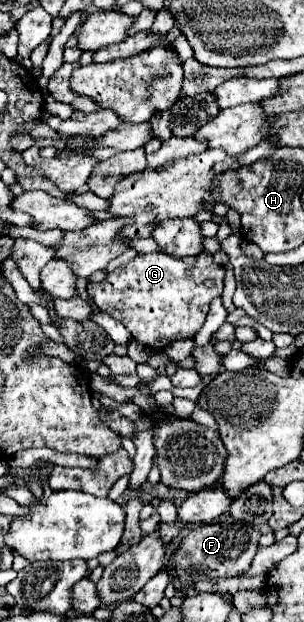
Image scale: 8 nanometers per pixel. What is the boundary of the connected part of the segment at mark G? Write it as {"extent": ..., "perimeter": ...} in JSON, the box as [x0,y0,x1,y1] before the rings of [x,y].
{"extent":[87,251,225,351],"perimeter":[[[201,251],[193,265],[165,253],[139,253],[101,283],[87,285],[87,291],[93,303],[119,319],[137,343],[157,351],[177,339],[191,339],[201,329],[211,299],[223,293],[223,277],[225,269],[213,261],[209,251]]]}

